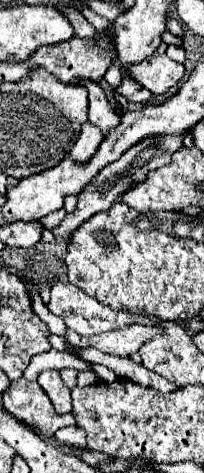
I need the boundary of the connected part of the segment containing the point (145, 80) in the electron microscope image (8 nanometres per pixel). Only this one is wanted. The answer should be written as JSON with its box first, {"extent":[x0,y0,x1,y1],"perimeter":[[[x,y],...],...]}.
{"extent":[129,53,185,95],"perimeter":[[[153,53],[143,63],[131,65],[129,75],[137,83],[147,87],[151,93],[161,95],[161,93],[167,93],[171,87],[175,87],[183,79],[185,67],[181,63],[169,59],[167,55]]]}

